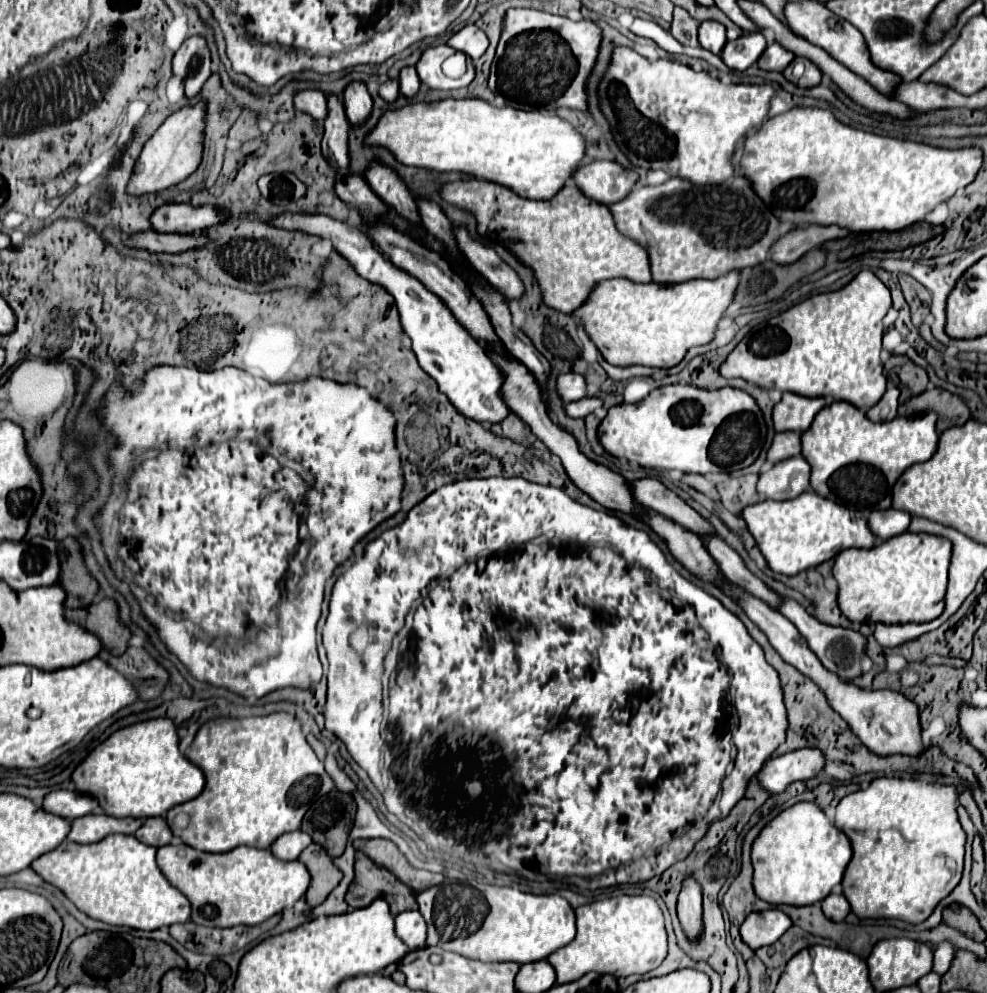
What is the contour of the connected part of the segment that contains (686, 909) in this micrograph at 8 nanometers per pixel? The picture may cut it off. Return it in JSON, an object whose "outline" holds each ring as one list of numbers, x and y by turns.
{"outline":[[685,880,677,902,677,916,683,934,693,942,703,932,703,910,701,910,701,886,695,880]]}

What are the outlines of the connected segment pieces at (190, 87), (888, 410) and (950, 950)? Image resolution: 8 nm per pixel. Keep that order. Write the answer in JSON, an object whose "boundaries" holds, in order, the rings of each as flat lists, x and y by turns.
{"boundaries":[[[189,36,173,56,173,74,185,78,185,94,197,96,211,74,211,52,205,36]],[[889,386,887,392,883,394,883,398,867,412,867,418,871,422,885,422,885,420,893,420,897,416,897,398,899,398,899,390,895,386]],[[949,942,939,944,939,946,933,950,933,970,935,970,937,974,945,974,945,970,949,970,949,966,951,966,953,954,955,954,955,948,953,948]]]}

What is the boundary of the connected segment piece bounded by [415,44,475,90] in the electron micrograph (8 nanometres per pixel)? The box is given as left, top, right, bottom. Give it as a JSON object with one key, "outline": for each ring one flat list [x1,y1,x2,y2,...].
{"outline":[[447,44,427,48,415,66,421,82,425,82,429,88,435,88,435,90,455,90,455,88,469,86,469,82,475,78,475,68,471,60,467,60,467,72,461,78,447,78,443,74,441,64,447,56,451,56,451,52,453,50]]}

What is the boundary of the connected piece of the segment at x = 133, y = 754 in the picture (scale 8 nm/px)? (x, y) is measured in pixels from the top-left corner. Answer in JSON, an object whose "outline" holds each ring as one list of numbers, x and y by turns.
{"outline":[[153,718,125,726,95,746,73,770,71,780,77,792,95,798,109,816,163,816,169,808,197,798,205,786,205,776,179,752,177,744,175,724,169,718]]}

